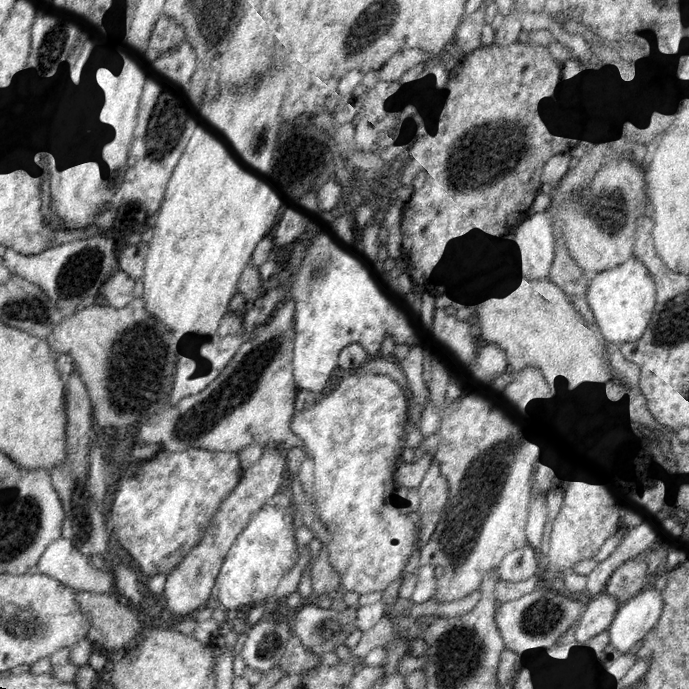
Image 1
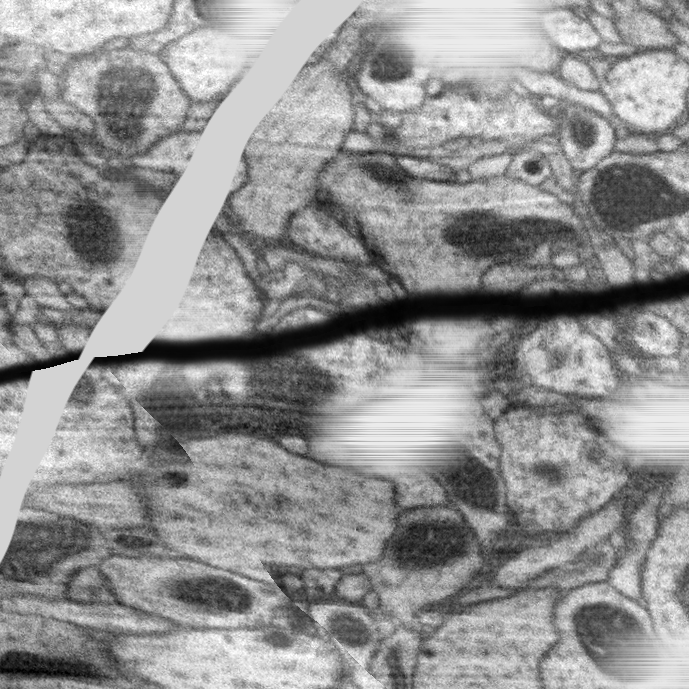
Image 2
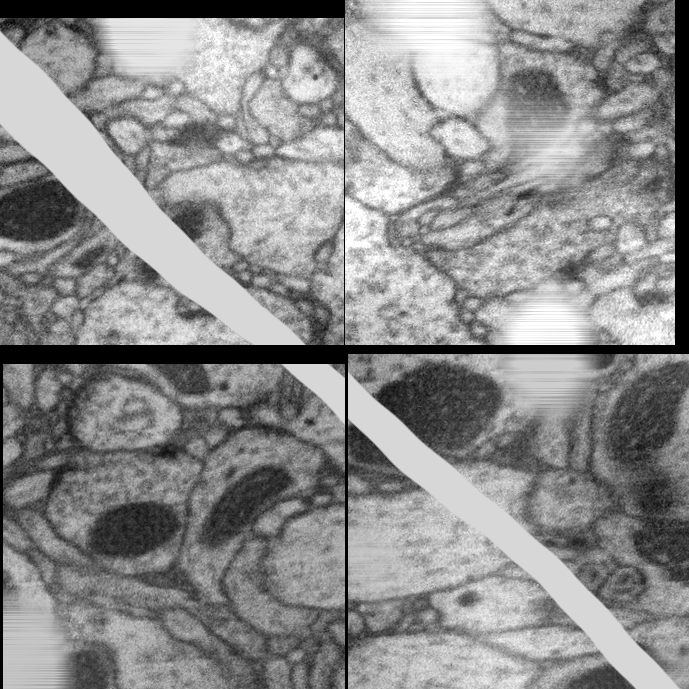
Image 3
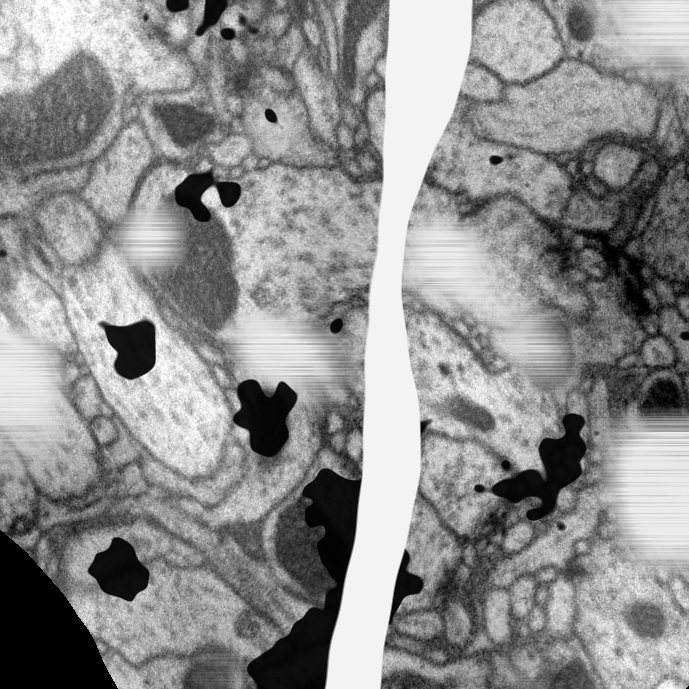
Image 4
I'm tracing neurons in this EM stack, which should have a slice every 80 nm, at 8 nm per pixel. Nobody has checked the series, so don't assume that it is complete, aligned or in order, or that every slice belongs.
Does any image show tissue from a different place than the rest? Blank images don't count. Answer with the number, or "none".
none

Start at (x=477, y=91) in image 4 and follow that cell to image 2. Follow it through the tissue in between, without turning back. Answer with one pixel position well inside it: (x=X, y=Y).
(x=181, y=154)

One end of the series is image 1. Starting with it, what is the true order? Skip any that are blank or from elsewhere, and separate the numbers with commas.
1, 2, 3, 4

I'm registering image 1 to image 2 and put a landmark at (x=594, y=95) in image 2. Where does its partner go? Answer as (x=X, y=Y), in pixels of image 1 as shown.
(x=568, y=636)

